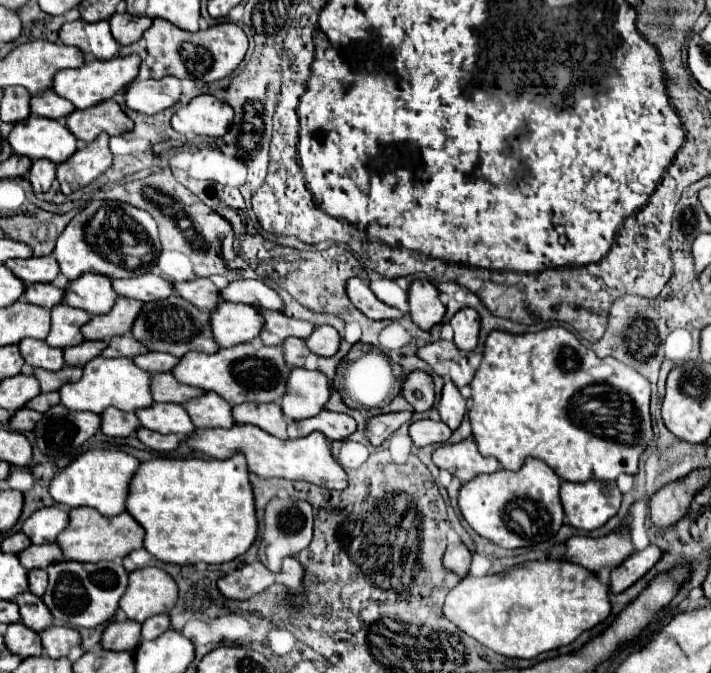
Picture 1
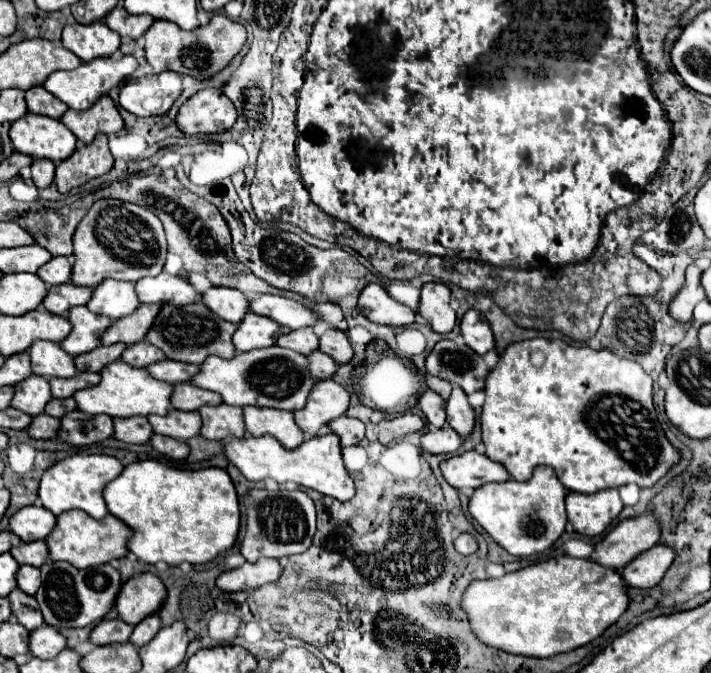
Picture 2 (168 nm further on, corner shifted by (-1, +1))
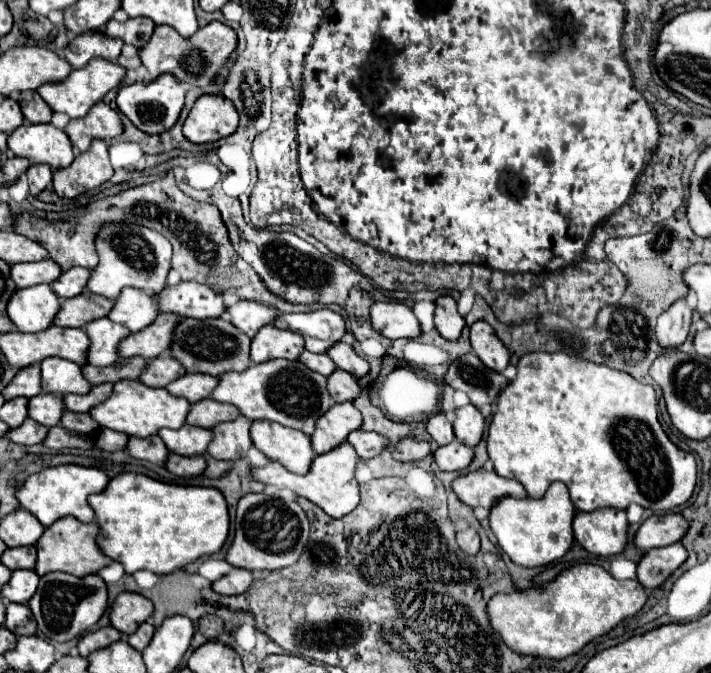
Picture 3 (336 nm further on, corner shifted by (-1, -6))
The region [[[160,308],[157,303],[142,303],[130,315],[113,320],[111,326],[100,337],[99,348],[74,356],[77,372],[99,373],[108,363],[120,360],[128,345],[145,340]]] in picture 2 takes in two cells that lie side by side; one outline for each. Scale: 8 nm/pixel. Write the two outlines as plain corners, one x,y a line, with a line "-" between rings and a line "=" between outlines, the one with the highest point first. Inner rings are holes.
142,303
130,315
113,320
100,337
101,344
108,346
121,342
128,346
145,340
160,308
157,303
=
121,342
108,346
101,344
99,348
89,353
74,356
77,372
92,371
99,373
104,366
108,366
108,363
120,360
120,356
126,347
126,344
121,344

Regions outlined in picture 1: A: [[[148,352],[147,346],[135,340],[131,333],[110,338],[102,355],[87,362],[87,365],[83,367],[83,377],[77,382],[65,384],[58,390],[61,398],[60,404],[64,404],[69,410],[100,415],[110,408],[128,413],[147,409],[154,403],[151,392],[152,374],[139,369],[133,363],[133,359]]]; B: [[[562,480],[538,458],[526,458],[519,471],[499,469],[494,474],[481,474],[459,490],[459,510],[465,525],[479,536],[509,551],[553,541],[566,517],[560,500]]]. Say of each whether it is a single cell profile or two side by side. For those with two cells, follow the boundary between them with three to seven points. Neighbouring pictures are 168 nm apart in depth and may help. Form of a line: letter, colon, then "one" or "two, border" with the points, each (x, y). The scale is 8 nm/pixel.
A: two, border (101, 355), (110, 358), (122, 356), (132, 359)
B: one

